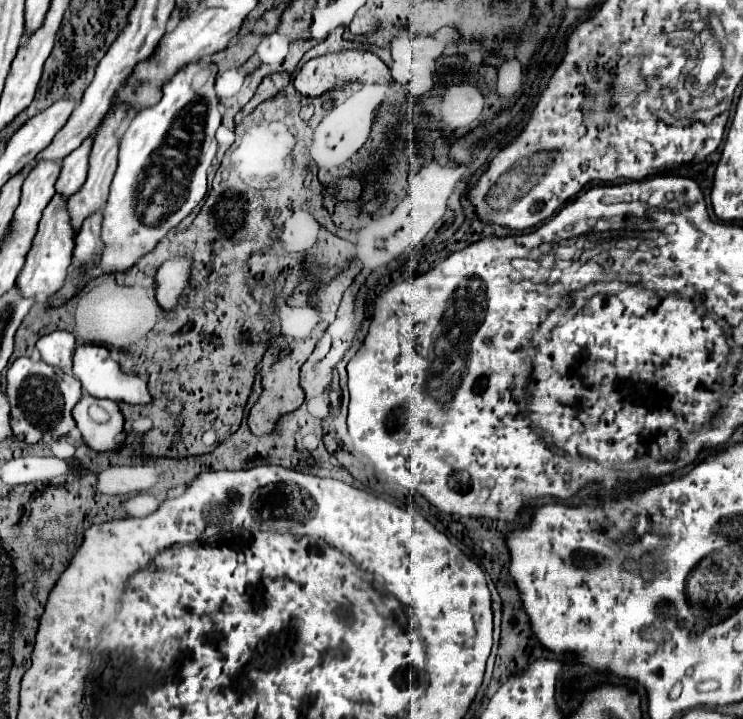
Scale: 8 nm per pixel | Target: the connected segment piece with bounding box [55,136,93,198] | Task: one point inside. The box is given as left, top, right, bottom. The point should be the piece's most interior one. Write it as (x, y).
(75, 166)

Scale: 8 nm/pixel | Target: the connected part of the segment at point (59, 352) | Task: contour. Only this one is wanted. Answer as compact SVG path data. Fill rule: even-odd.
M67 330L51 332L43 338L39 338L37 348L41 352L43 362L47 362L51 366L57 366L65 372L71 370L71 356L73 356L73 350L77 348L75 336L71 332L67 332Z

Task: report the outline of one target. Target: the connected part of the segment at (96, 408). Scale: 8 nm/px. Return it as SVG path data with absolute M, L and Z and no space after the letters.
M83 390L81 400L73 408L73 418L83 440L97 452L115 450L117 440L115 436L123 430L123 416L113 400L101 400L89 396Z

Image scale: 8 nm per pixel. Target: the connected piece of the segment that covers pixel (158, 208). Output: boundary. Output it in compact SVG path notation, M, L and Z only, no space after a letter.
M189 62L181 70L177 70L167 82L161 86L161 100L155 106L139 108L119 146L119 166L115 178L111 182L111 194L107 206L103 208L103 242L107 250L103 254L99 272L125 272L131 268L143 254L147 254L169 228L177 226L205 196L207 192L207 178L205 172L215 158L217 142L215 130L221 126L221 112L219 100L213 90L217 66L213 62Z

